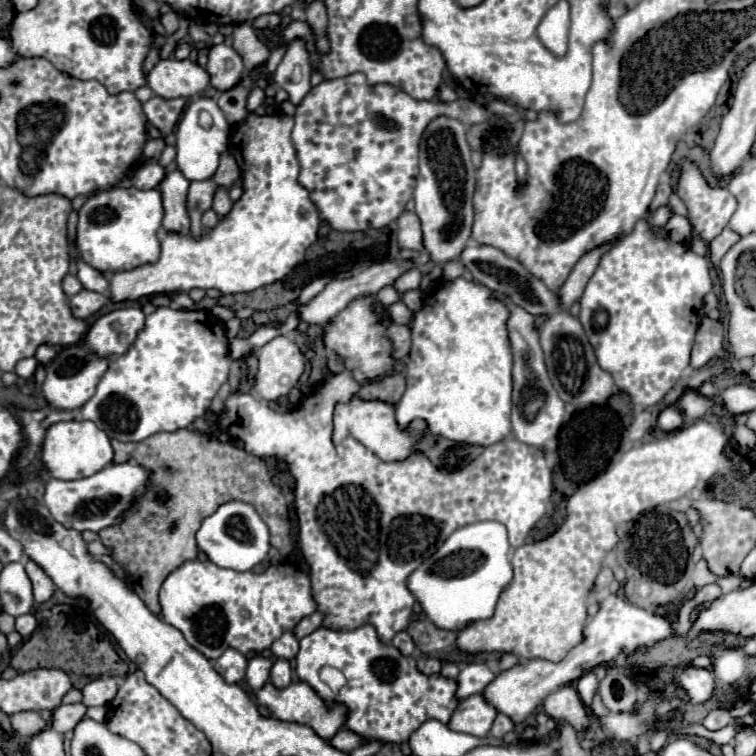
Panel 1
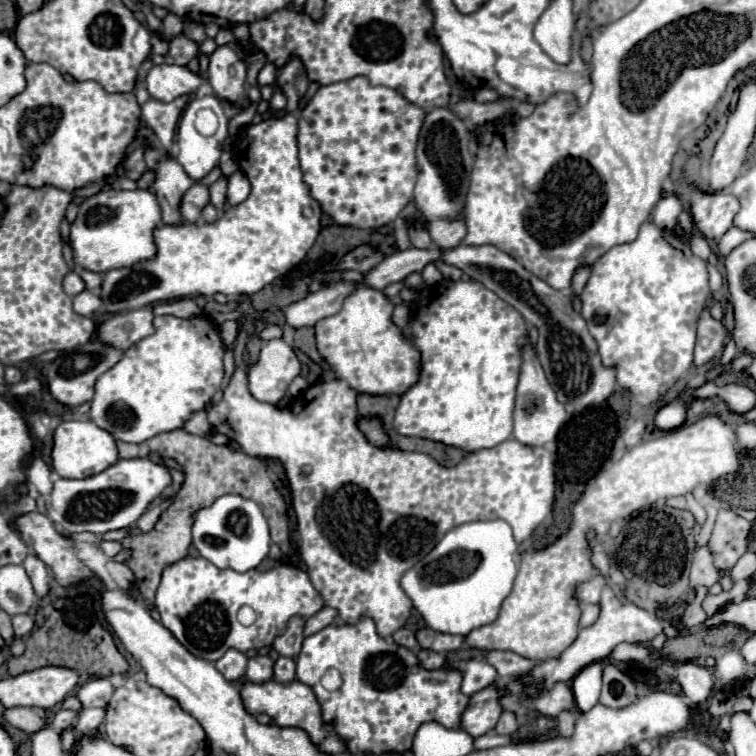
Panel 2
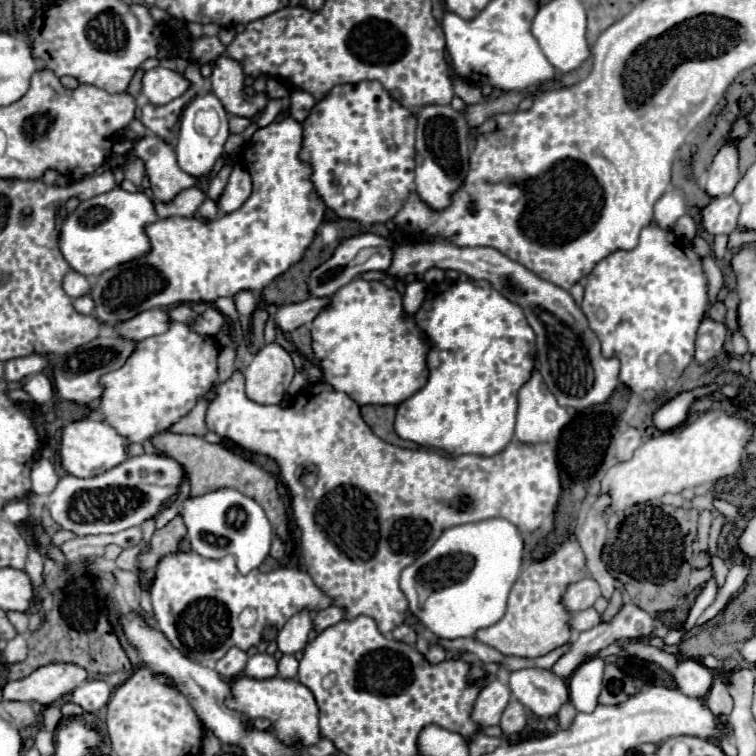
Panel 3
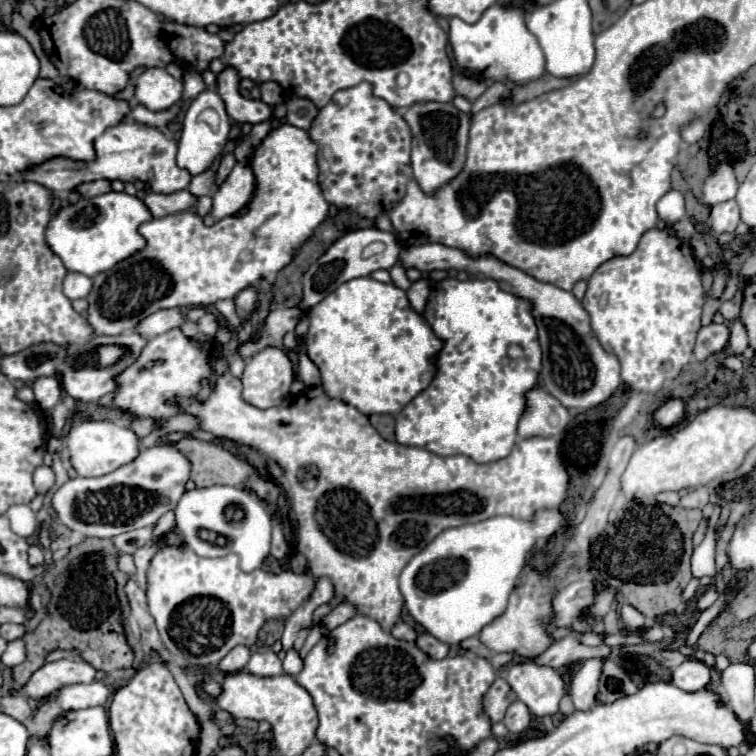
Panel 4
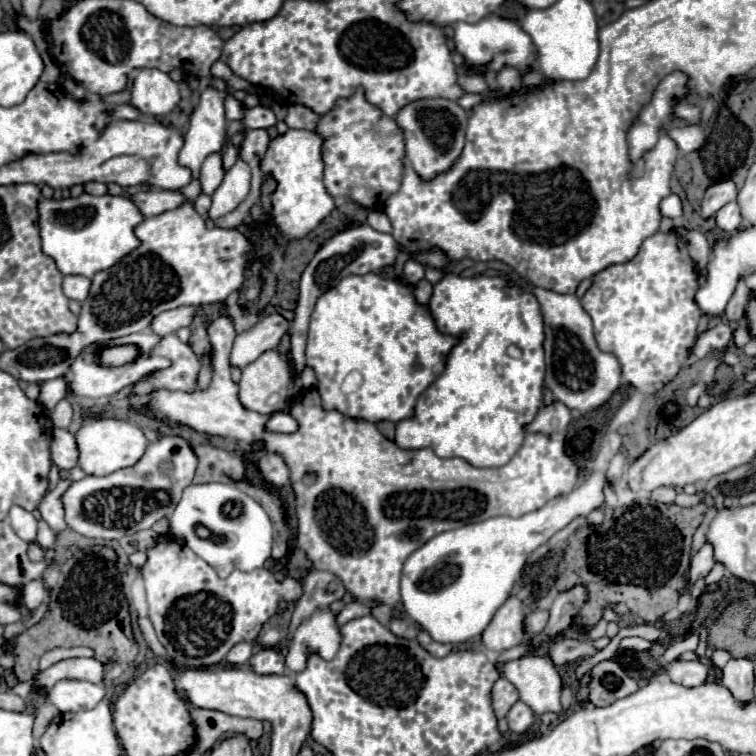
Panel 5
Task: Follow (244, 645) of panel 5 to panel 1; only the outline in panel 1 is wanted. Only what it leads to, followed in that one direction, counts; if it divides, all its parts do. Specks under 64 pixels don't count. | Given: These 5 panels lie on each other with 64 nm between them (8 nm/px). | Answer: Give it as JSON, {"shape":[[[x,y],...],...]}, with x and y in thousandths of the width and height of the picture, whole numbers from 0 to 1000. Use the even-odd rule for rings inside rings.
{"shape":[[[302,857],[286,876],[283,876],[283,886],[288,886],[288,892],[304,902],[304,905],[312,905],[312,902],[320,902],[323,892],[325,892],[325,881],[328,881],[328,873],[312,862],[310,857]]]}

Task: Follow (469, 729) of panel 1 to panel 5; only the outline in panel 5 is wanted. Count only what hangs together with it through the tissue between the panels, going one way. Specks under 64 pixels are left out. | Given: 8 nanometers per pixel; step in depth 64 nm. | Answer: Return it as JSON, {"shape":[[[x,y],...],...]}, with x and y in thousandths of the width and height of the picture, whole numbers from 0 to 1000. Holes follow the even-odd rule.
{"shape":[[[661,894],[651,910],[651,937],[656,950],[667,950],[680,929],[685,929],[683,910],[667,894]]]}

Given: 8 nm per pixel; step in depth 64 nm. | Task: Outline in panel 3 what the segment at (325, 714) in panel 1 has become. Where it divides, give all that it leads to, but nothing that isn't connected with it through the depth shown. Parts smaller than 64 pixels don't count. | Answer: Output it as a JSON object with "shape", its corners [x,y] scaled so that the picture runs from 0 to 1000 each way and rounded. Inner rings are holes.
{"shape":[[[317,894],[307,902],[307,921],[302,923],[302,934],[307,939],[320,942],[331,952],[354,950],[362,960],[368,979],[373,979],[376,984],[386,984],[389,979],[397,979],[402,987],[413,987],[426,976],[421,963],[421,934],[415,918],[392,899],[376,899],[370,894],[354,899]]]}

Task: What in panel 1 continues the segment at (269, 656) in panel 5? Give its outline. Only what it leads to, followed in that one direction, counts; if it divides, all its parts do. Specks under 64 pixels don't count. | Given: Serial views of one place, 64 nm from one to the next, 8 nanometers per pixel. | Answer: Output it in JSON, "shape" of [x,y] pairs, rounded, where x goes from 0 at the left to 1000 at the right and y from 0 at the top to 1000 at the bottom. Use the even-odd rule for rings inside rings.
{"shape":[[[336,868],[328,876],[328,886],[325,886],[325,905],[336,913],[344,913],[357,894],[357,884],[360,884],[360,873],[349,870],[349,868]]]}

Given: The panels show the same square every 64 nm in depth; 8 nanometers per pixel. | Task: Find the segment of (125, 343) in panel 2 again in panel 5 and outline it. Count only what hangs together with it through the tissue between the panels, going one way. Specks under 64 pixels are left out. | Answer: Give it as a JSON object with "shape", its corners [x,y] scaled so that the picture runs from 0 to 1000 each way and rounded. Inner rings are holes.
{"shape":[[[238,405],[222,413],[214,413],[209,418],[204,418],[204,423],[198,426],[198,437],[209,444],[220,444],[233,439],[235,434],[251,431],[254,429],[254,418],[259,415],[257,405]]]}

